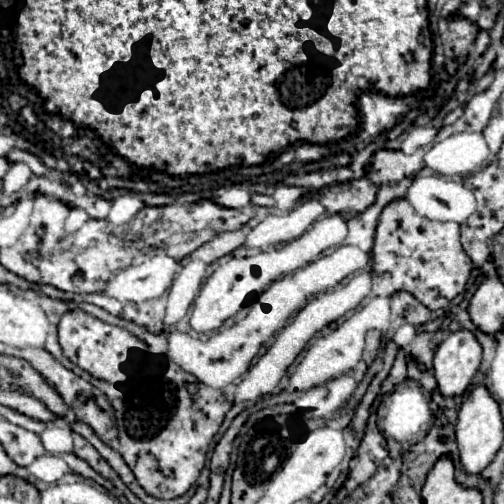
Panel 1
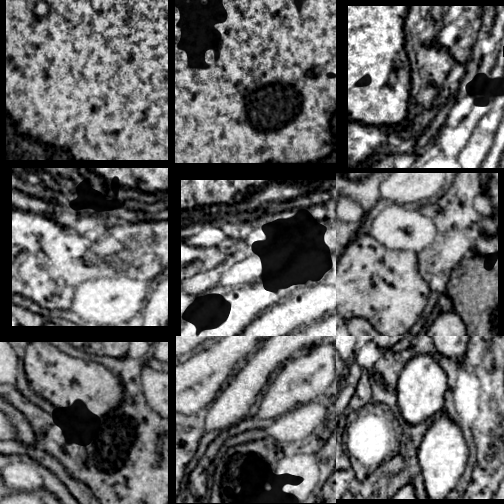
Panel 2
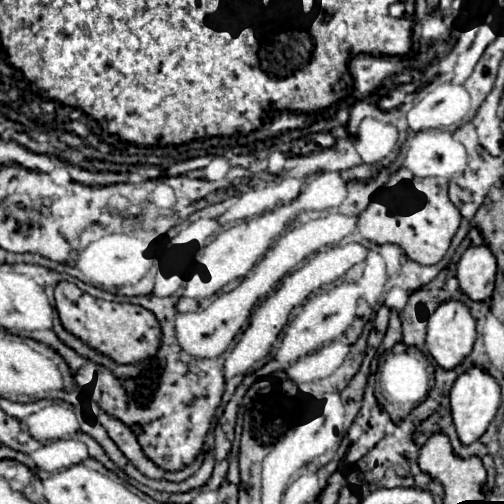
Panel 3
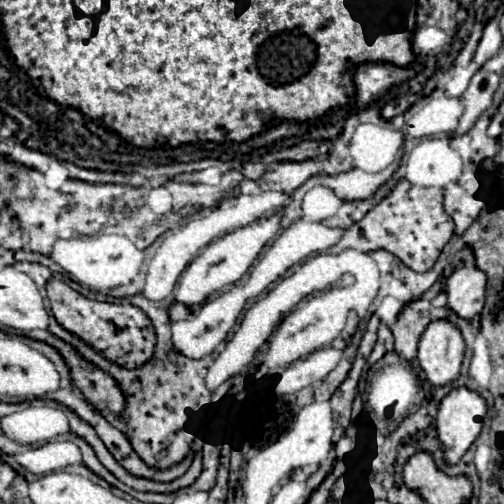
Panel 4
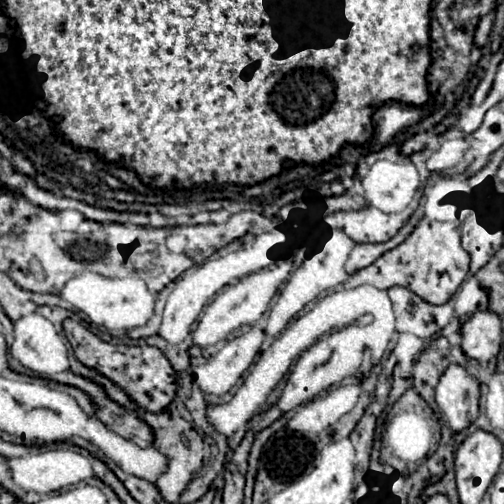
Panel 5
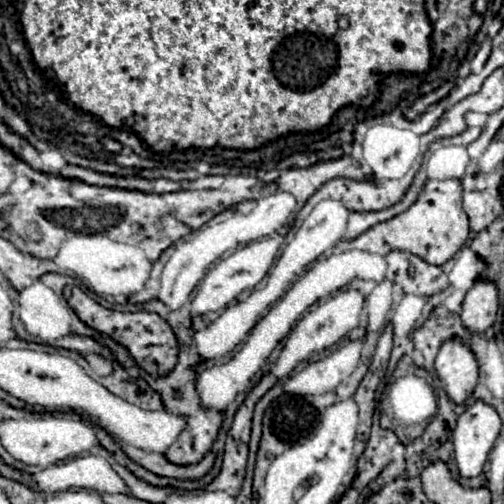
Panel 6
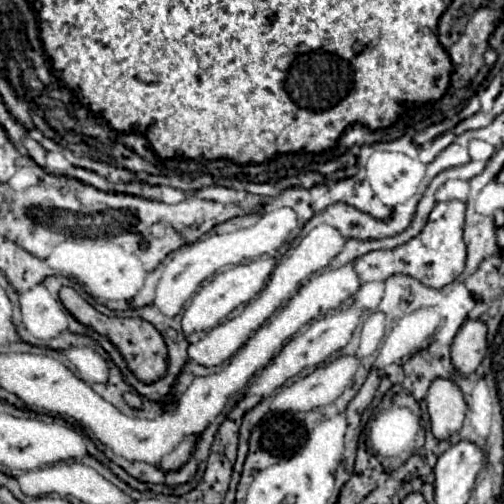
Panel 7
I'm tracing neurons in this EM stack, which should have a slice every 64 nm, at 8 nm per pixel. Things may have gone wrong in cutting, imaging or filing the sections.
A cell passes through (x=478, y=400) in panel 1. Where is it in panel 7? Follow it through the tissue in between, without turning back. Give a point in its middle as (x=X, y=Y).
(x=456, y=471)

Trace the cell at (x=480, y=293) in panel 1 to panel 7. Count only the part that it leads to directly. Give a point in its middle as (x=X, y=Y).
(x=469, y=348)

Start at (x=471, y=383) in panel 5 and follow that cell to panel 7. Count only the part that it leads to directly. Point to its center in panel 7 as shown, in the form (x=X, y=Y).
(x=447, y=405)

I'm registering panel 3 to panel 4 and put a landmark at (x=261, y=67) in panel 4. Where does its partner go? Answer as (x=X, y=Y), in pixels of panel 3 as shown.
(x=262, y=61)

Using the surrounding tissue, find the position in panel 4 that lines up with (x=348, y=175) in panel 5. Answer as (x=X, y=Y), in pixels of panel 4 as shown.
(x=333, y=135)

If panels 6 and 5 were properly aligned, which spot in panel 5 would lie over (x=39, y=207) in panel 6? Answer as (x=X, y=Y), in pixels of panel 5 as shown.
(x=39, y=239)

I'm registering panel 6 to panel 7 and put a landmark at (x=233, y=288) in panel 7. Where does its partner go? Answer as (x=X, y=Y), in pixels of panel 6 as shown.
(x=237, y=273)

